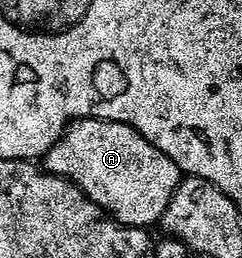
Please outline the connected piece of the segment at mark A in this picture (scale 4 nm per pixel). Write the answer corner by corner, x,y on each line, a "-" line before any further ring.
78,118
76,121
71,122
63,130
60,140
56,140
56,144
52,144
50,151
44,155
44,168
49,174
55,174
56,176
65,178
67,182
75,182
103,212
109,215
109,217
116,219
120,224
124,224
125,226
140,226
143,228
150,228
153,222
155,225
161,219
162,213
168,208
168,204
172,200
176,188
182,183
184,177
182,169
167,154
160,152
160,148
156,148
153,142
144,140
144,136
140,136
140,132
136,132
136,128
132,128
123,122
113,122
107,118

